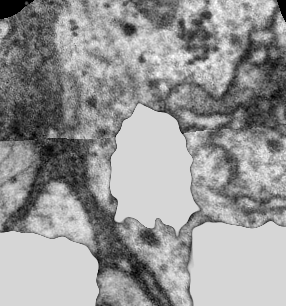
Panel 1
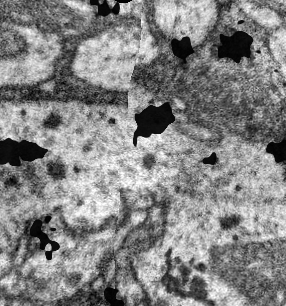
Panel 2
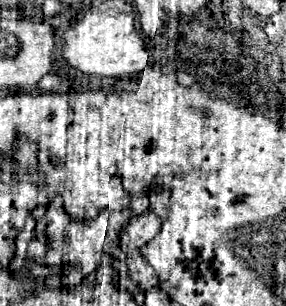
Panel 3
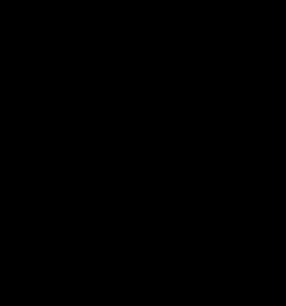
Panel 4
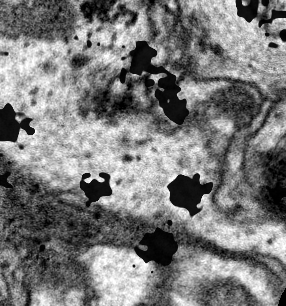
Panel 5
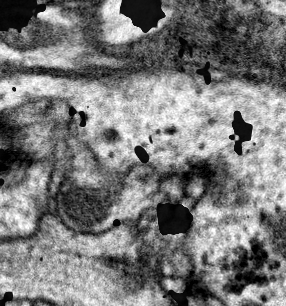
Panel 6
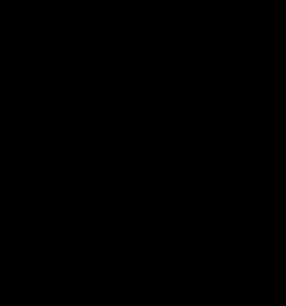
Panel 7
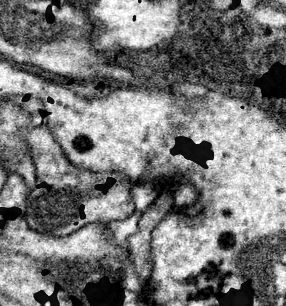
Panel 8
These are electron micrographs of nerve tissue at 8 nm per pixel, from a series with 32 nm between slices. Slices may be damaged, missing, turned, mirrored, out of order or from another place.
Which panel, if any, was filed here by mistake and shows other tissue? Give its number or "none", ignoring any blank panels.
none

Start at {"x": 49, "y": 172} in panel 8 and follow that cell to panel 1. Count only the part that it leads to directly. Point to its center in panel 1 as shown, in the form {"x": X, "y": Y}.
{"x": 272, "y": 163}

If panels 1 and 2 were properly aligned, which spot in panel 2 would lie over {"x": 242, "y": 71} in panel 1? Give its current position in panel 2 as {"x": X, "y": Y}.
{"x": 137, "y": 292}

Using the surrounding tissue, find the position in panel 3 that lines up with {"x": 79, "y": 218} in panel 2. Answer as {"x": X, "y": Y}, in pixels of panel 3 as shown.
{"x": 78, "y": 209}

